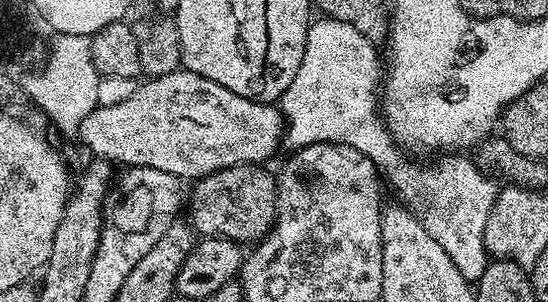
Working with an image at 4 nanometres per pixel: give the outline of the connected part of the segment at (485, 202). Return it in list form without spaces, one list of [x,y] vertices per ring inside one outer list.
[[[319,16],[308,25],[305,40],[305,56],[301,56],[301,68],[297,68],[297,76],[293,76],[293,84],[283,90],[277,105],[283,111],[285,123],[285,142],[292,151],[300,150],[309,144],[332,142],[345,144],[357,152],[361,152],[378,168],[380,175],[395,185],[401,202],[423,222],[426,232],[441,244],[442,251],[453,260],[454,267],[461,272],[470,284],[478,282],[481,272],[485,272],[489,255],[485,248],[485,224],[489,221],[489,212],[493,212],[493,204],[497,200],[500,187],[495,186],[496,179],[479,169],[467,156],[447,156],[435,170],[435,182],[423,182],[423,174],[406,158],[404,147],[395,141],[387,131],[387,124],[381,113],[381,54],[376,43],[371,42],[353,24],[345,24],[341,20],[333,20]]]

